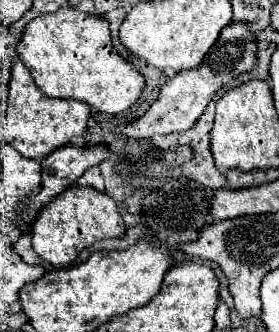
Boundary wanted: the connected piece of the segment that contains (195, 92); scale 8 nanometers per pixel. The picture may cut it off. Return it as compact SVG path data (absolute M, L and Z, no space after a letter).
M232 24L222 30L218 42L206 52L202 64L198 68L190 68L186 72L178 72L174 78L166 80L160 90L158 100L140 116L136 122L114 128L116 136L132 138L132 140L150 140L154 136L164 136L172 132L184 132L194 126L194 122L202 116L208 102L214 94L230 84L238 74L252 70L256 64L256 38L248 30L246 24Z

